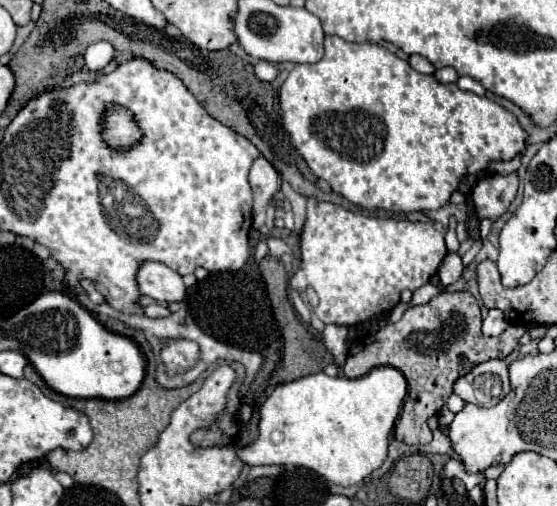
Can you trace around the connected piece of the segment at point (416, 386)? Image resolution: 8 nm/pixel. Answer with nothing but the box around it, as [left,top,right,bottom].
[342,292,526,444]

